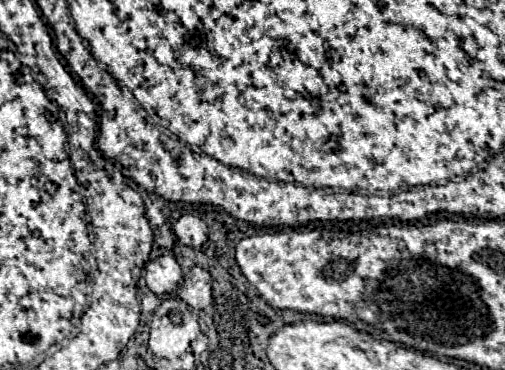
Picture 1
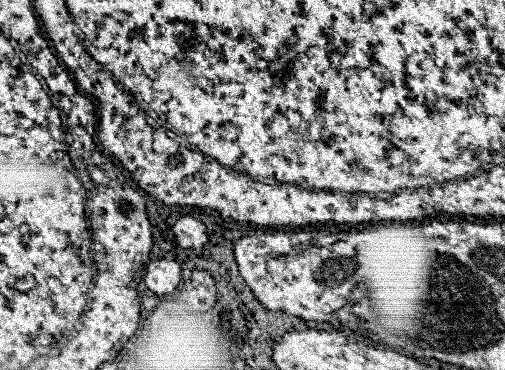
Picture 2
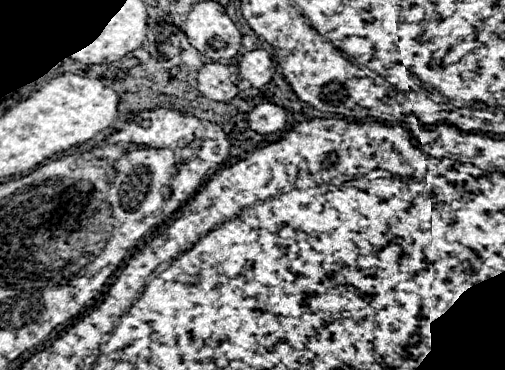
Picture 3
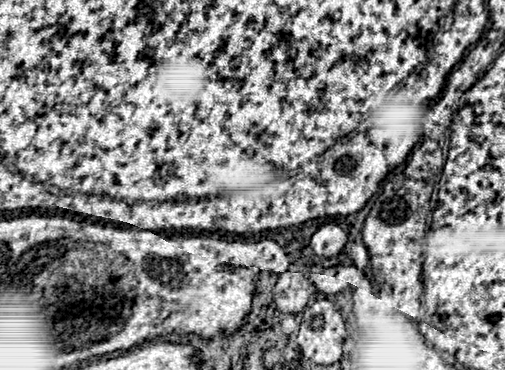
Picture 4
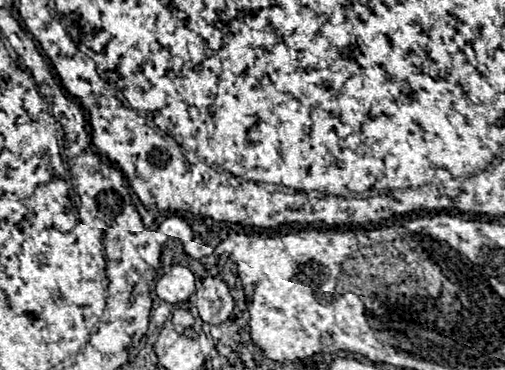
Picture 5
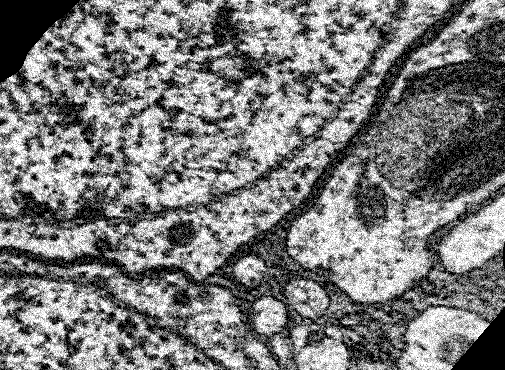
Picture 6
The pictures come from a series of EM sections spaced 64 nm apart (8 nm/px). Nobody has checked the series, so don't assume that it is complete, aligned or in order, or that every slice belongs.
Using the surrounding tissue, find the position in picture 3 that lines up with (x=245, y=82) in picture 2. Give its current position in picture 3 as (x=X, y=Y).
(x=330, y=267)

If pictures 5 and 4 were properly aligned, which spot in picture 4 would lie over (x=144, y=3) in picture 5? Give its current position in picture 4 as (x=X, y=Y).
(x=360, y=11)

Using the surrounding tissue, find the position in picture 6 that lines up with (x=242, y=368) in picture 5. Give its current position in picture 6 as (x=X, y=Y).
(x=374, y=320)

